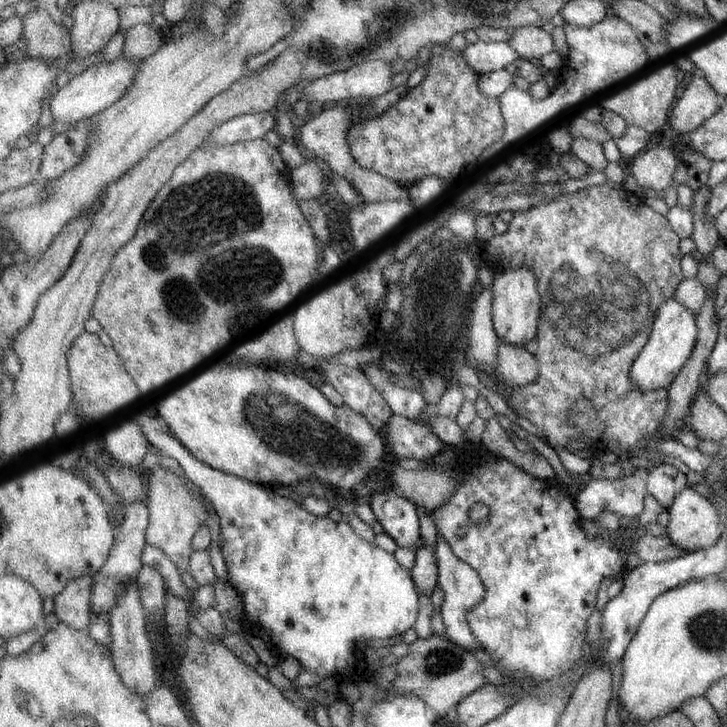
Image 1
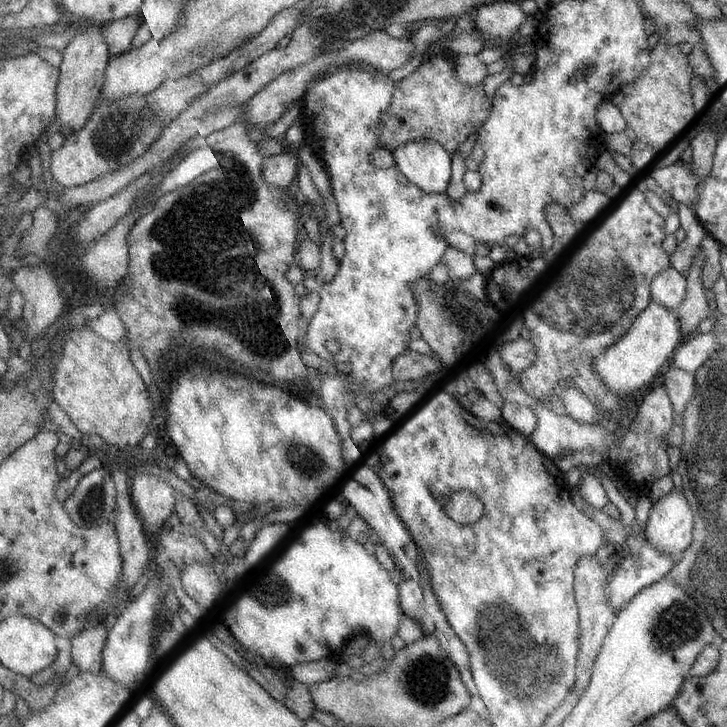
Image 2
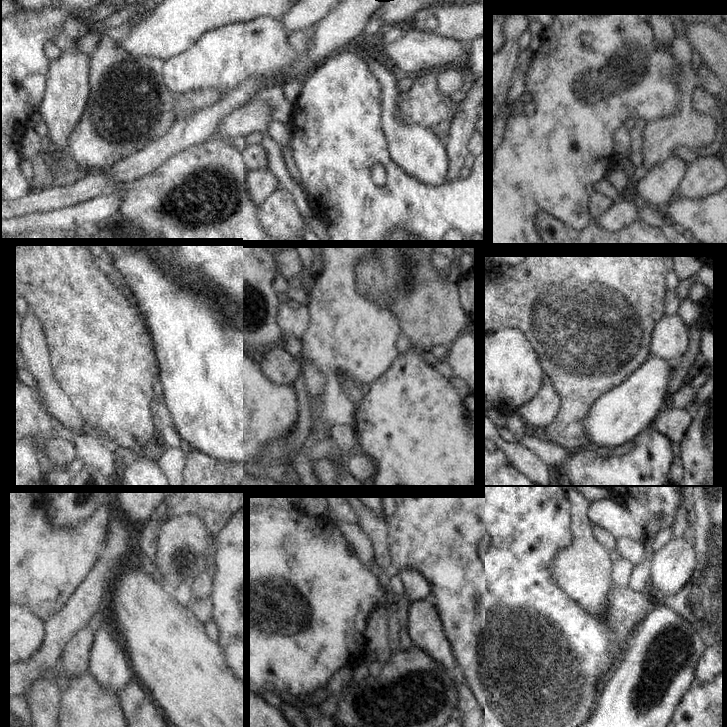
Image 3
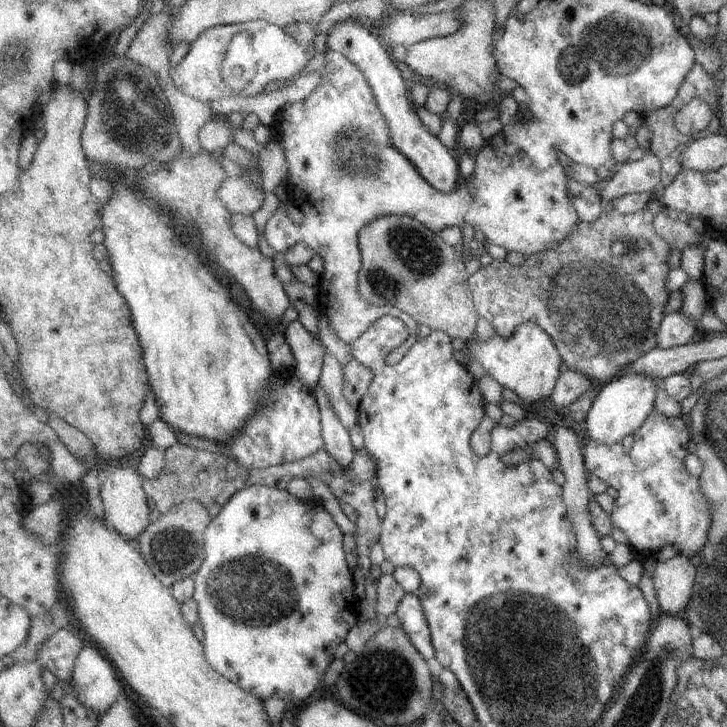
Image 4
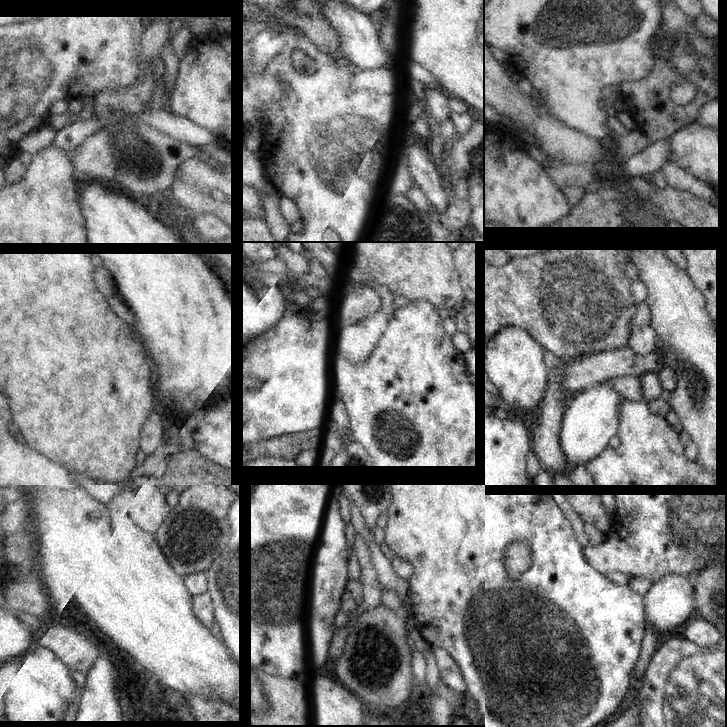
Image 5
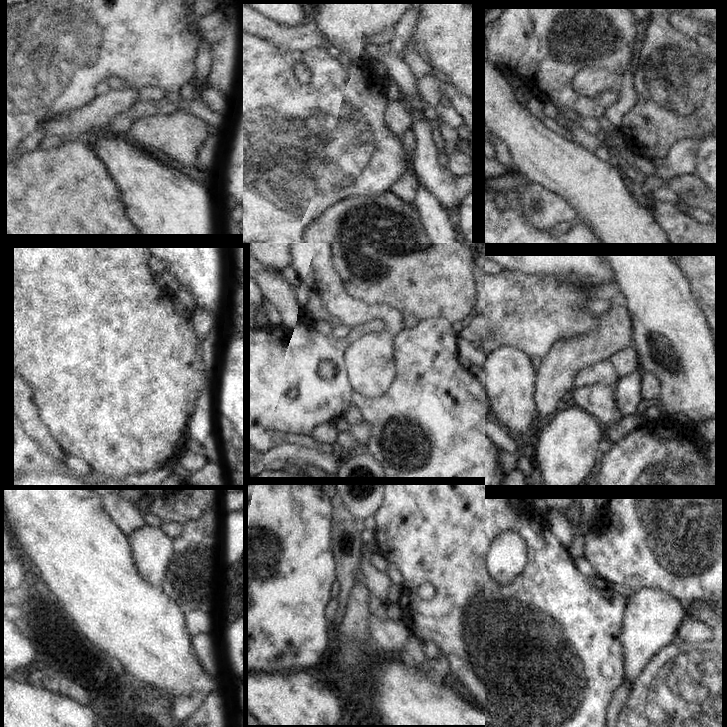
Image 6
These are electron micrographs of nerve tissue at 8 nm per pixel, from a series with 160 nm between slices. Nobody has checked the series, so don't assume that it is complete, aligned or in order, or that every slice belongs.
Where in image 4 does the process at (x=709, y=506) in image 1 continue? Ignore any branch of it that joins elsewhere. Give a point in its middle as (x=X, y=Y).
(x=673, y=579)

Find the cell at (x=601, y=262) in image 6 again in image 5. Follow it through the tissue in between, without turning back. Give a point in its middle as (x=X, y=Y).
(x=503, y=185)

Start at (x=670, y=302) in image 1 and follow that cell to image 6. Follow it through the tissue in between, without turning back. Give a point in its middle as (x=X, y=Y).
(x=567, y=451)

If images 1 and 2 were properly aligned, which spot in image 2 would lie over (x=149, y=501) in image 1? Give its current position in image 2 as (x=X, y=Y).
(x=181, y=547)

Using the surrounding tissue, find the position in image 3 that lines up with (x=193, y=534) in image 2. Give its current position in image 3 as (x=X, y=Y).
(x=181, y=514)

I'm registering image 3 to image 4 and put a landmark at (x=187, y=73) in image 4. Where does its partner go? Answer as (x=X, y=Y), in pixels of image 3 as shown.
(x=188, y=68)

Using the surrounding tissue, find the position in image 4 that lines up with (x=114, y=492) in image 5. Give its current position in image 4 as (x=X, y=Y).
(x=110, y=486)

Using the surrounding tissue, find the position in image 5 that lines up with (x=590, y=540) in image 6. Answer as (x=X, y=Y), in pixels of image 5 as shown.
(x=598, y=537)

